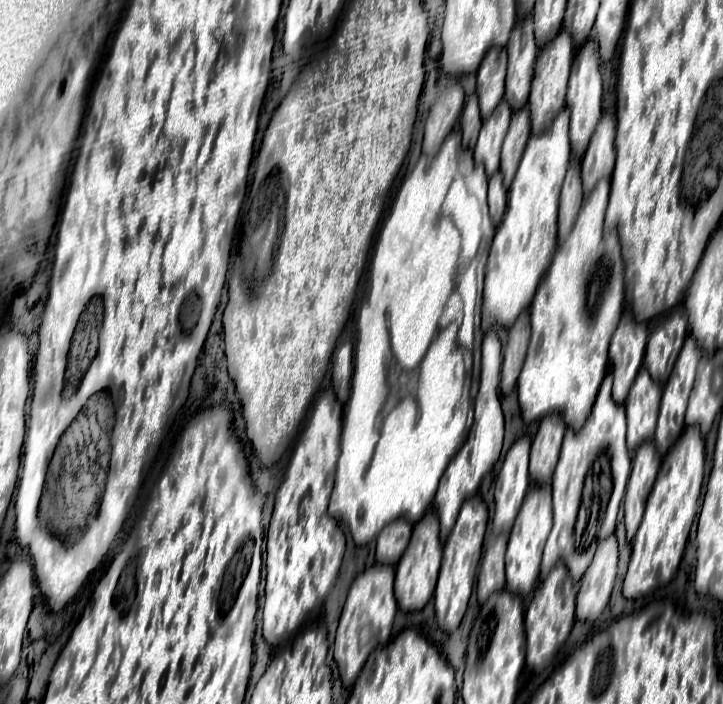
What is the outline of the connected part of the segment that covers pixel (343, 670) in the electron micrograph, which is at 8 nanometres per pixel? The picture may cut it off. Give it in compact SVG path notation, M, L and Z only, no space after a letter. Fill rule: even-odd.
M376 563L374 567L366 569L364 573L360 573L348 593L346 605L342 609L342 619L340 619L340 629L336 635L336 647L334 647L334 657L338 661L338 669L340 669L340 679L344 683L344 687L352 687L358 671L362 671L368 655L376 649L376 647L384 647L390 641L392 635L392 623L398 611L396 599L394 599L394 577L396 577L396 569L394 567L384 567L380 563ZM362 631L366 631L366 637L362 639Z

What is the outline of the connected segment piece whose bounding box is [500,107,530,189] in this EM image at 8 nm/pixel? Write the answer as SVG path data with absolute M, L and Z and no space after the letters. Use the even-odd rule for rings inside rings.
M524 107L512 115L512 123L510 123L508 135L504 139L504 147L502 147L500 173L504 175L506 189L510 187L512 179L516 175L516 167L520 165L528 137L530 137L530 115L528 115L528 107Z

